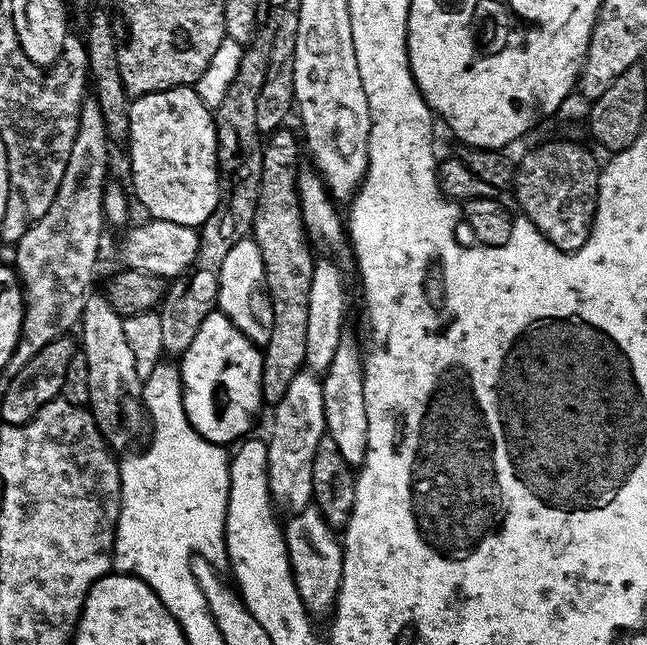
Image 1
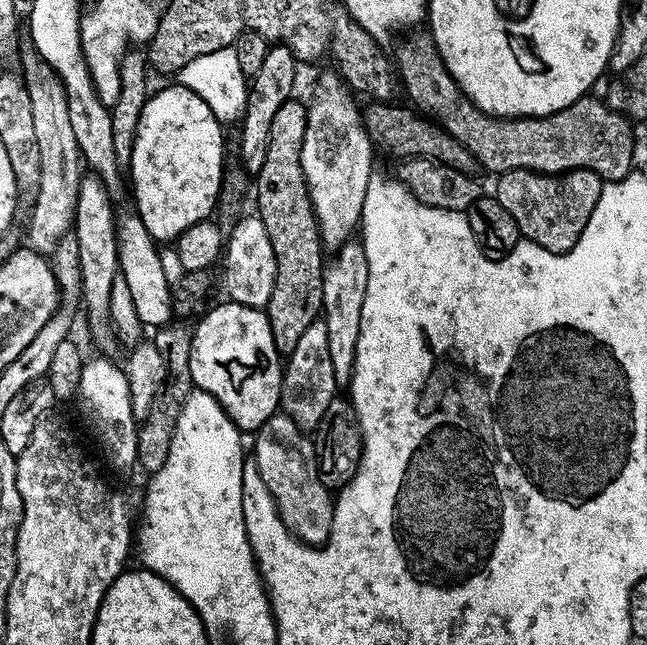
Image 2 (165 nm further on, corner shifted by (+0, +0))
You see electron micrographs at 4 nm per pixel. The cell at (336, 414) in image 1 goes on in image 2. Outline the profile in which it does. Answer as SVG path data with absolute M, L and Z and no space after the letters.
M350 238L335 249L336 256L327 261L322 282L322 319L326 322L326 339L330 349L330 362L334 366L337 385L344 386L352 379L354 358L358 350L358 330L362 326L362 302L366 302L366 281L370 278L370 266L366 262L366 250L359 239Z

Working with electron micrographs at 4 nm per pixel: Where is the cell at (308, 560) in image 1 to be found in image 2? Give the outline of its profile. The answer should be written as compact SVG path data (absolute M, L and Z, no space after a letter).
M277 414L269 418L261 428L256 429L254 439L256 445L250 448L251 459L255 460L258 466L258 474L262 474L262 482L266 482L266 490L270 490L284 525L304 544L313 546L327 544L332 529L334 496L322 482L320 472L316 468L316 446L313 437L305 429L298 427L288 416Z

